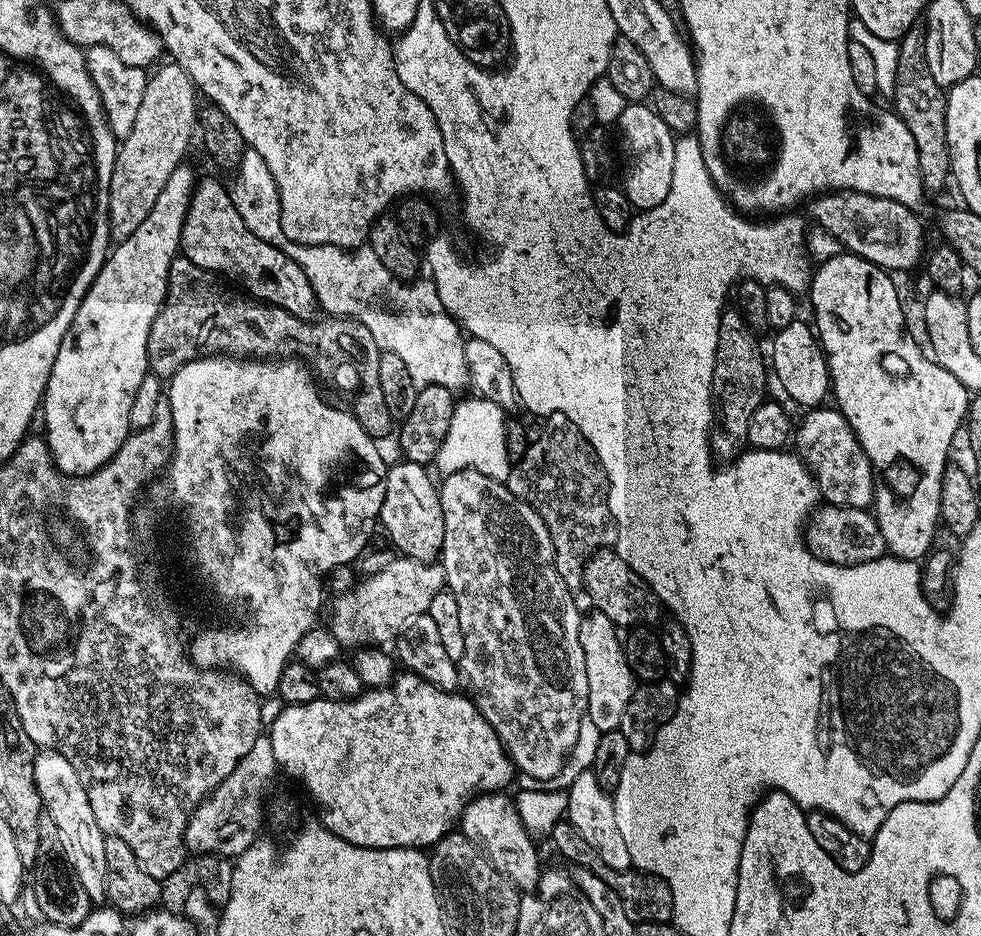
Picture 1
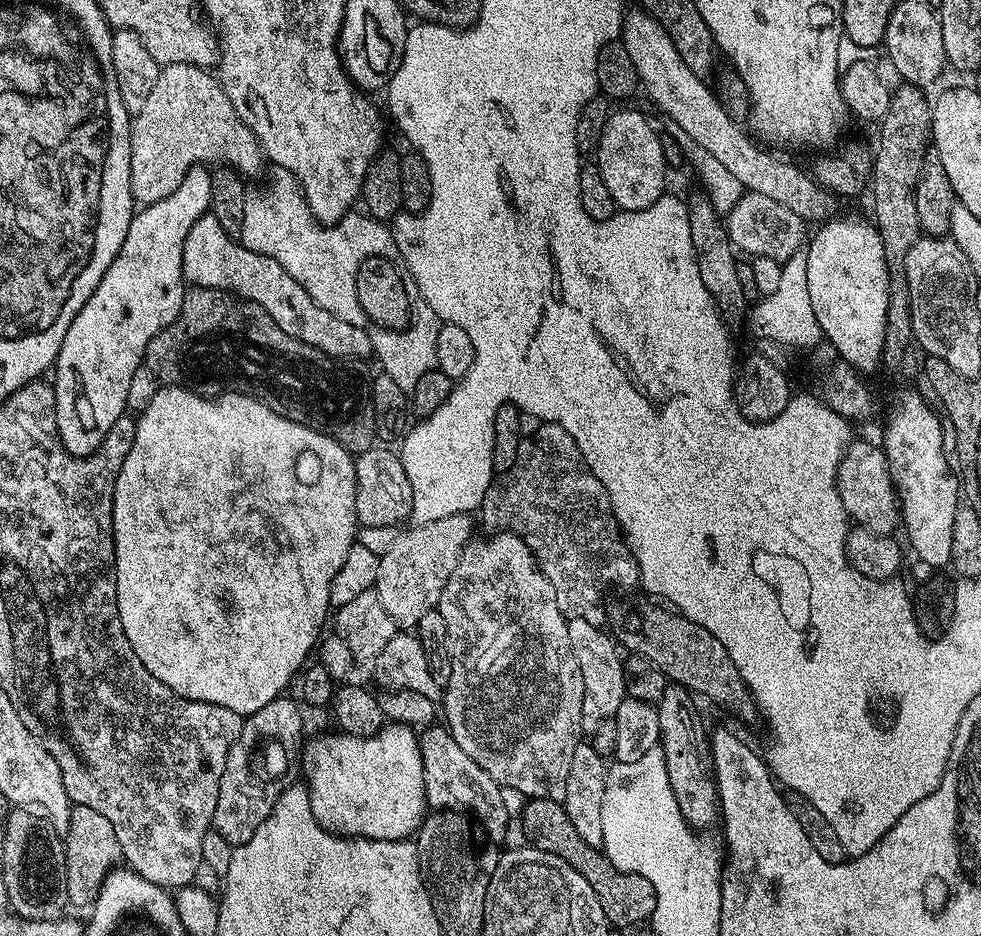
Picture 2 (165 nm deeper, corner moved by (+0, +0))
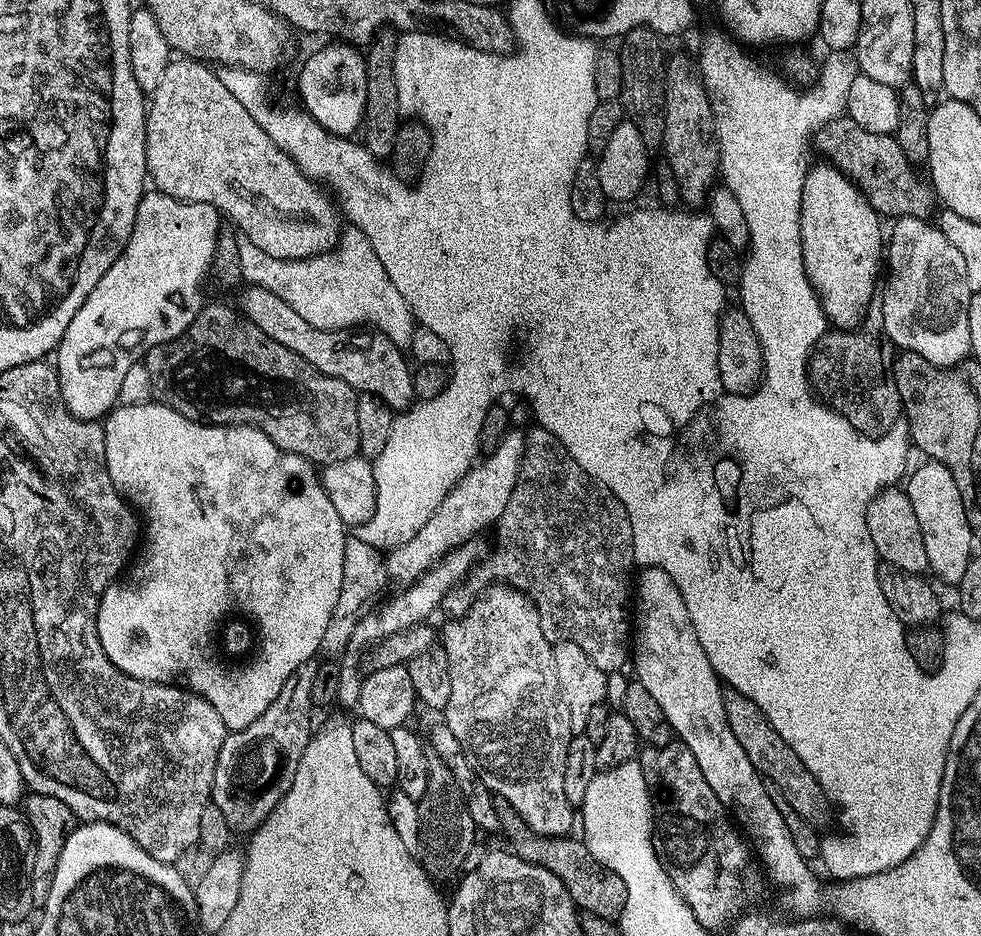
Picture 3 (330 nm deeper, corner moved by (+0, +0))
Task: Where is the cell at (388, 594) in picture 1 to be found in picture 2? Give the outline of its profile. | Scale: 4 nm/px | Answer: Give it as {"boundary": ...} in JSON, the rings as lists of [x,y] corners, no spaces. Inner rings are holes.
{"boundary":[[[458,510],[449,516],[437,516],[425,524],[409,527],[409,532],[401,536],[391,537],[390,551],[380,561],[374,589],[386,613],[401,629],[415,629],[422,614],[439,605],[442,590],[446,582],[450,582],[454,566],[458,566],[458,558],[474,534],[472,520],[468,516],[471,515]]]}

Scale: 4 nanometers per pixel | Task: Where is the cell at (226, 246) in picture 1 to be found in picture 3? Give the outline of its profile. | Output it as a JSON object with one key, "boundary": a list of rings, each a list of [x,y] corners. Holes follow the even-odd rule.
{"boundary":[[[248,286],[243,292],[244,297],[241,298],[239,307],[243,315],[256,324],[258,330],[262,330],[262,334],[274,338],[274,342],[282,342],[286,350],[294,350],[294,354],[310,362],[310,366],[314,366],[322,374],[330,378],[342,378],[342,382],[356,389],[357,393],[376,396],[387,408],[407,410],[412,407],[413,369],[408,368],[409,357],[398,345],[390,342],[386,334],[367,326],[334,332],[312,328],[306,318],[299,317],[294,310],[290,310],[290,306],[286,306],[286,302],[282,302],[282,298],[278,298],[270,290]]]}

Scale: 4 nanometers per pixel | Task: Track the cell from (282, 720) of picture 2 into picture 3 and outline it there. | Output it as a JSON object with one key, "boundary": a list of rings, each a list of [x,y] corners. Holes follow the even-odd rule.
{"boundary":[[[310,659],[302,666],[298,666],[298,670],[294,670],[294,674],[290,674],[286,678],[282,691],[278,693],[278,698],[274,698],[274,702],[270,702],[270,706],[266,710],[262,710],[262,714],[258,714],[258,718],[254,718],[254,722],[250,722],[250,726],[237,732],[228,732],[225,735],[214,770],[211,803],[216,804],[218,810],[222,810],[233,833],[251,834],[255,832],[290,790],[290,786],[294,782],[294,774],[298,770],[298,762],[306,750],[308,741],[314,735],[314,727],[312,728],[312,711],[314,711],[312,679],[314,674],[318,674],[318,663],[315,659]]]}

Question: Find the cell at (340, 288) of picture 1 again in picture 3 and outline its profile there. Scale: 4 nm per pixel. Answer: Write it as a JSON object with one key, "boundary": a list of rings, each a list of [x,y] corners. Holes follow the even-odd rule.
{"boundary":[[[348,226],[341,231],[338,246],[331,252],[308,256],[305,260],[279,260],[270,258],[258,246],[241,239],[238,254],[242,254],[242,274],[249,285],[270,290],[290,310],[306,318],[312,328],[347,330],[357,326],[375,328],[386,334],[401,350],[412,342],[414,317],[406,298],[398,294],[398,286],[390,282],[390,274],[378,262],[370,238],[362,230]]]}

